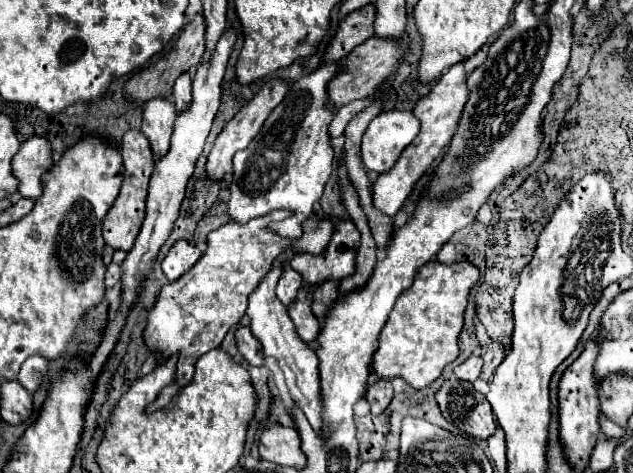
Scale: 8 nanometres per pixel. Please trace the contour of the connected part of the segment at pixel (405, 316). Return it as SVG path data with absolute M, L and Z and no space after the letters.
M437 260L427 262L417 272L413 286L397 298L379 334L379 350L373 358L375 372L385 380L401 376L417 390L433 384L443 368L459 356L457 340L463 330L463 314L469 292L479 278L481 272L467 260L453 264L441 264Z

